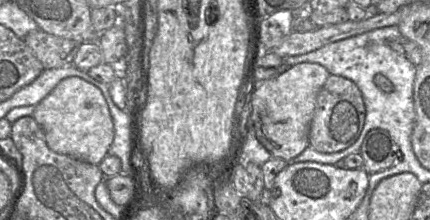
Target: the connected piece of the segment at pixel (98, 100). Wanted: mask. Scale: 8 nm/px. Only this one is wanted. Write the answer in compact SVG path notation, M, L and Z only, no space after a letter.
M76 76L64 78L36 105L32 116L54 152L95 165L108 155L114 124L102 91L93 83Z

